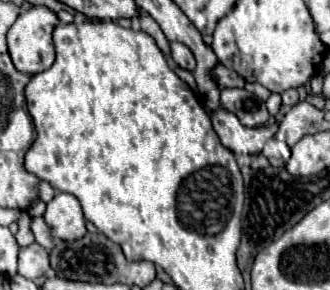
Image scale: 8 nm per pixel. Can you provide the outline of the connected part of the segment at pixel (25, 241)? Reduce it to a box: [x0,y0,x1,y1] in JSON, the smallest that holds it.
[17,214,35,246]

